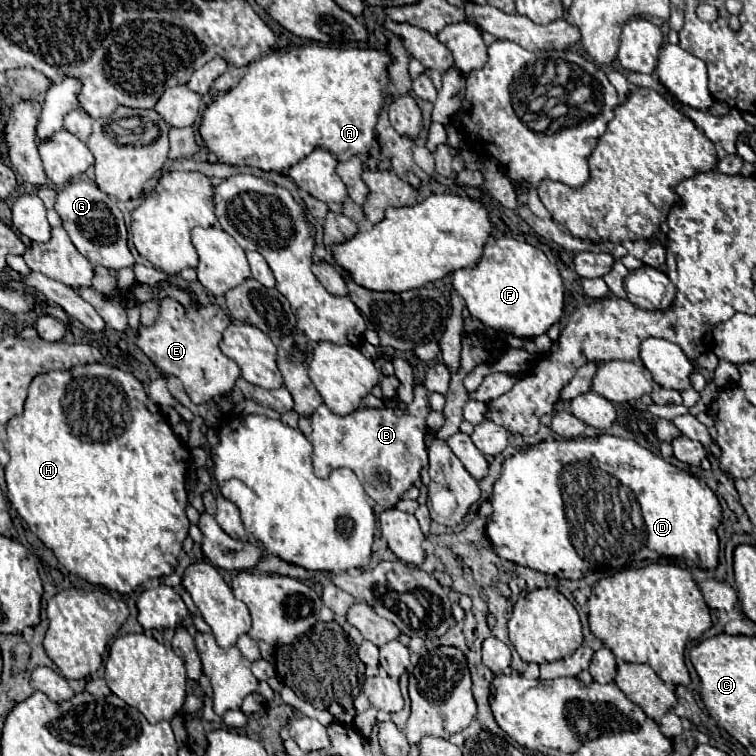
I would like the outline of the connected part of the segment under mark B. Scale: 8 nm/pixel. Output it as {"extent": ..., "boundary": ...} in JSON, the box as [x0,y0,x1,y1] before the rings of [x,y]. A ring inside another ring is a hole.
{"extent":[309,383,431,507],"boundary":[[[417,383],[413,387],[413,403],[407,409],[393,407],[363,408],[349,415],[335,415],[327,405],[321,405],[311,415],[313,433],[309,437],[313,445],[313,469],[317,477],[327,477],[333,469],[351,469],[365,487],[365,493],[383,505],[395,507],[399,497],[419,479],[423,463],[427,459],[425,419],[431,411],[429,391]]]}

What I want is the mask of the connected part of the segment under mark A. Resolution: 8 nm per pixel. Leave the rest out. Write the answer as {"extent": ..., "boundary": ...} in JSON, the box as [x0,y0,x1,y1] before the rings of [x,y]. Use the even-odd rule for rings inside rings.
{"extent":[201,45,393,173],"boundary":[[[301,45],[291,51],[273,51],[253,61],[245,77],[227,93],[221,93],[201,115],[201,137],[209,151],[213,151],[221,163],[249,165],[263,171],[285,173],[295,163],[305,159],[315,149],[325,149],[335,155],[337,161],[347,161],[353,155],[367,153],[375,139],[375,125],[379,111],[389,95],[387,67],[393,57],[387,49],[371,47],[325,47],[325,45]]]}

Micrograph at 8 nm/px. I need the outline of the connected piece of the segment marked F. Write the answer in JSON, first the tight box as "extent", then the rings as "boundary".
{"extent":[453,239,563,339],"boundary":[[[495,239],[485,245],[485,253],[475,267],[457,269],[453,287],[465,299],[473,317],[499,333],[513,333],[533,339],[547,333],[563,313],[563,281],[557,267],[539,247],[517,239]]]}

